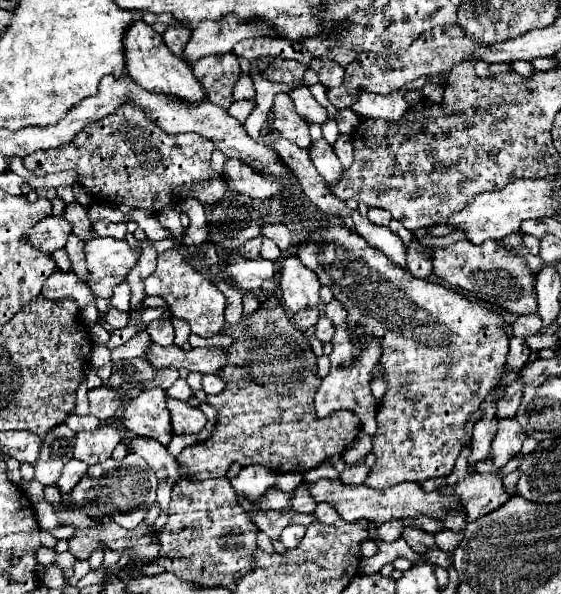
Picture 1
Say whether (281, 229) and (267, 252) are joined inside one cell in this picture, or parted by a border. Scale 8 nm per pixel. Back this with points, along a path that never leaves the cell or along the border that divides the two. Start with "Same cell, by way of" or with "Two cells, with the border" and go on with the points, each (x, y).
Two cells, with the border (262, 236), (270, 238), (285, 254)

